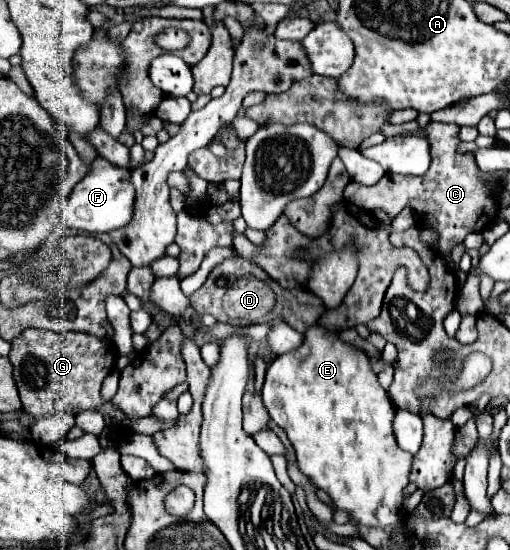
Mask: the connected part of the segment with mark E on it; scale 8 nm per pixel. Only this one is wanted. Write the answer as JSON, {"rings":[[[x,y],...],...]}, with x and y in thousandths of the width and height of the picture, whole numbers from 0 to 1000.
{"rings":[[[610,593],[598,611],[602,625],[594,625],[594,633],[551,644],[527,662],[512,709],[516,735],[571,800],[590,862],[598,862],[622,891],[641,895],[653,924],[676,927],[688,945],[708,956],[771,956],[794,938],[794,887],[810,840],[810,825],[786,818],[775,800],[775,738],[743,702],[735,676],[727,676],[727,655],[716,640],[669,622],[653,604],[625,593]]]}

